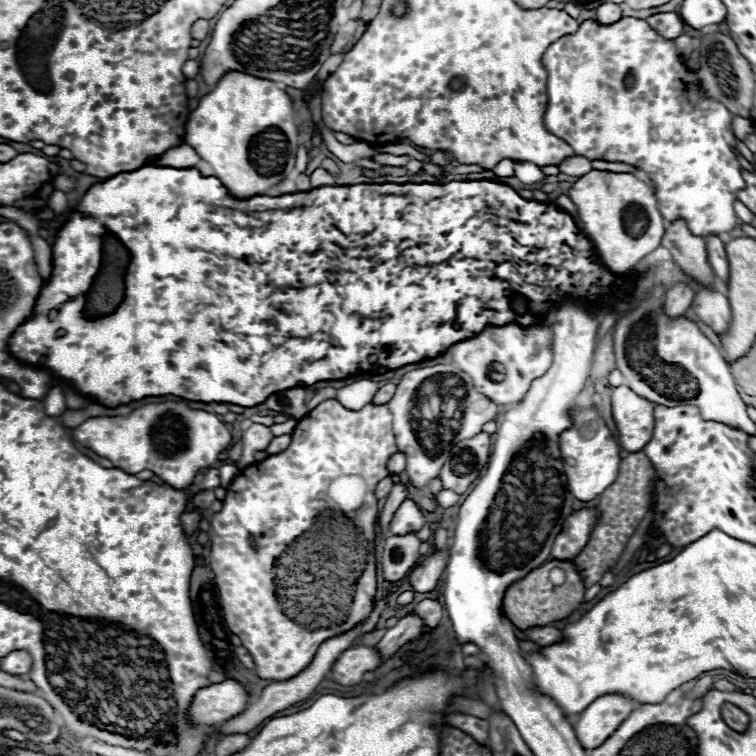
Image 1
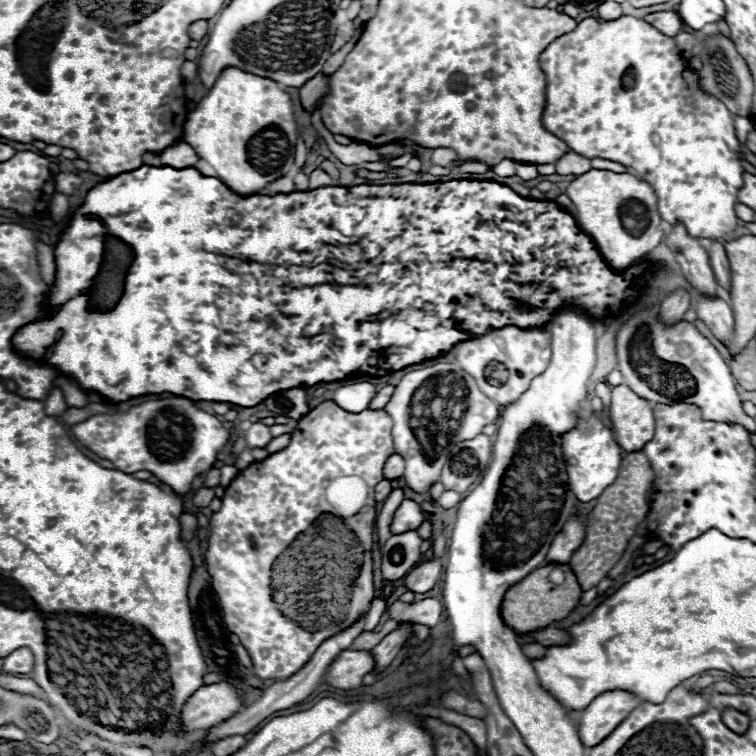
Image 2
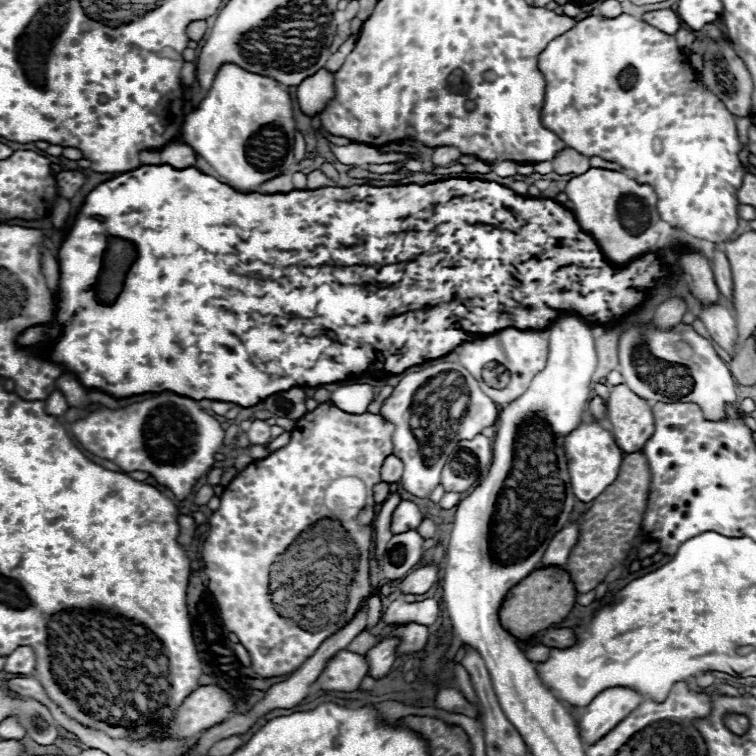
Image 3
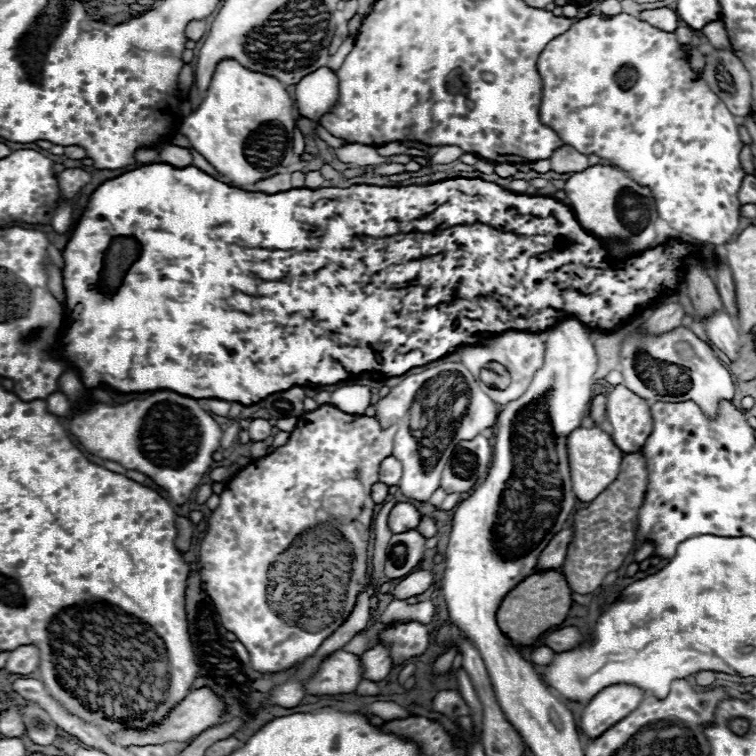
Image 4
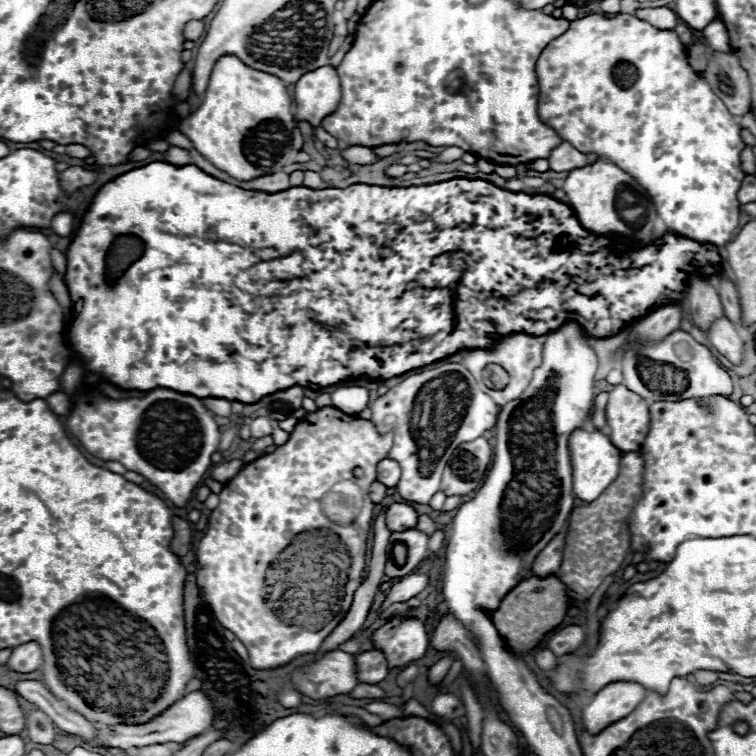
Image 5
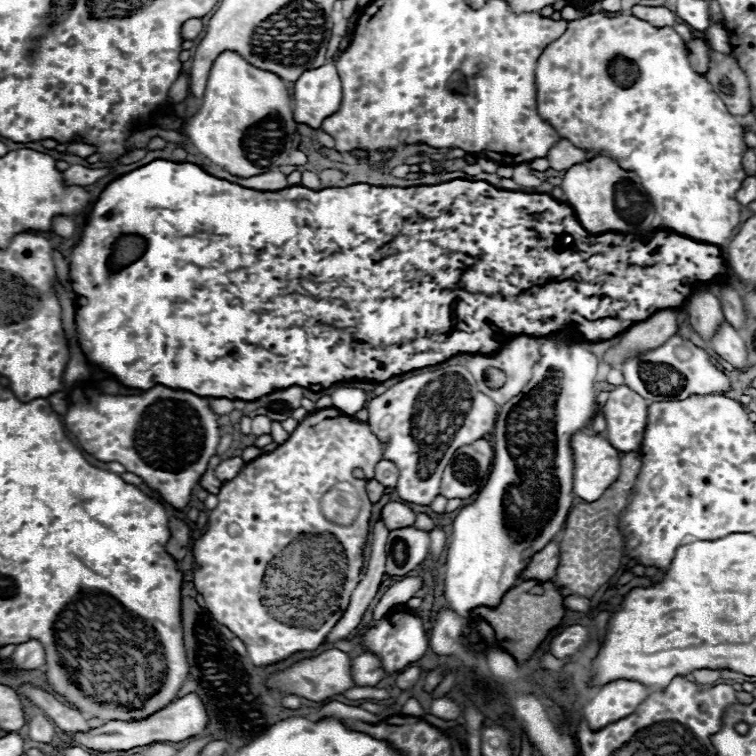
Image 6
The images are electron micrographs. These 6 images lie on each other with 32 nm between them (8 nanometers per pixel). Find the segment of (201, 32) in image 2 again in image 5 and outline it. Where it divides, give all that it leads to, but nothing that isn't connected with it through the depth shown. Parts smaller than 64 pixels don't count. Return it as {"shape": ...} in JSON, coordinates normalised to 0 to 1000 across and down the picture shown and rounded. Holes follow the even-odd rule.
{"shape":[[[251,26],[243,34],[243,50],[246,53],[262,53],[270,45],[270,29],[267,26]]]}

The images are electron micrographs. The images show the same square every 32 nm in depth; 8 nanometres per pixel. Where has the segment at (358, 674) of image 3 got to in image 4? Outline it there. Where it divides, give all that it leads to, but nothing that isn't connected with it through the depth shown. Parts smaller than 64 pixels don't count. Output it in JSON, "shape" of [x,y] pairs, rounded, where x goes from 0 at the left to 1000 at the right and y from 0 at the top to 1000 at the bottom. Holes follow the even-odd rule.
{"shape":[[[447,860],[426,876],[421,892],[405,905],[405,913],[410,918],[468,915],[479,899],[479,889],[476,868]]]}

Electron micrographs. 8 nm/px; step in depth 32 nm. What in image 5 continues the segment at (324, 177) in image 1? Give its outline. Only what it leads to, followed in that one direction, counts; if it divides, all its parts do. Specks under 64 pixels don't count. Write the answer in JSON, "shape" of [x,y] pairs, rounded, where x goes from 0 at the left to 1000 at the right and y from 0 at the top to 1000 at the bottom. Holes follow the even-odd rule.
{"shape":[[[402,228],[402,246],[405,249],[413,249],[413,251],[434,247],[433,242],[423,235],[421,228]]]}

